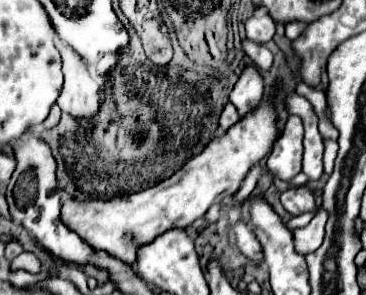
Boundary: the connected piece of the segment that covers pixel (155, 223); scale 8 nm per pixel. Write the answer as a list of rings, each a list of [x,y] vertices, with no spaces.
[[[263,103],[259,109],[237,121],[223,137],[211,139],[199,155],[189,159],[165,181],[139,193],[123,195],[119,201],[117,197],[109,201],[69,199],[61,205],[61,221],[65,221],[65,225],[69,225],[69,229],[73,229],[87,245],[93,245],[93,249],[105,251],[119,257],[119,261],[133,265],[137,249],[143,243],[147,245],[169,229],[183,229],[191,225],[195,219],[201,219],[213,203],[219,203],[241,187],[249,169],[259,159],[269,155],[273,143],[277,141],[279,129],[275,127],[275,119],[277,115],[273,105]]]

